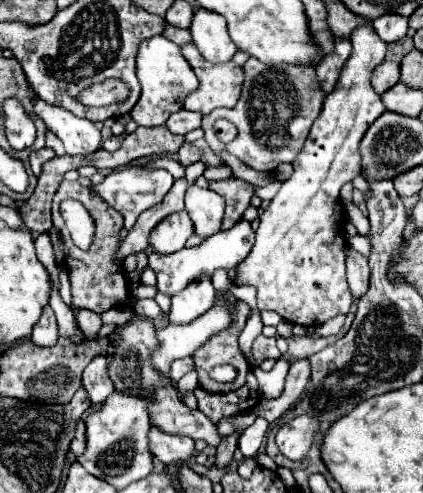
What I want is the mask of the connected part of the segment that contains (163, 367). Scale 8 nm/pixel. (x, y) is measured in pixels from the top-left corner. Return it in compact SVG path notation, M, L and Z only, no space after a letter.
M222 298L218 304L214 304L206 314L198 316L190 324L168 324L166 328L158 330L160 346L152 356L154 368L160 368L162 374L168 376L170 364L176 358L192 356L196 348L200 348L210 336L230 326L230 308L232 304L224 306L226 298Z

